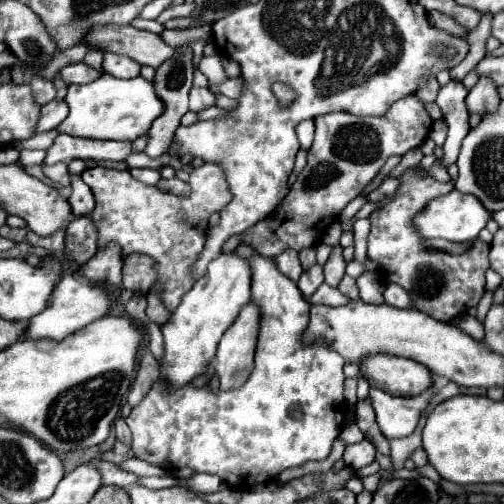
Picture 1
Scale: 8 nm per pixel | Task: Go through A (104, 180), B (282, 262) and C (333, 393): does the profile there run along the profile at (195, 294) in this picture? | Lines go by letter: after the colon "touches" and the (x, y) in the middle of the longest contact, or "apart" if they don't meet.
A: touches (178, 304)
B: apart
C: touches (250, 279)

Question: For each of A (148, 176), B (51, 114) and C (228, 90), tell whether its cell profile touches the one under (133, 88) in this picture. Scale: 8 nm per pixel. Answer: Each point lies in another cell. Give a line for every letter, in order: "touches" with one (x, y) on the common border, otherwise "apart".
A: apart
B: touches (66, 115)
C: apart

